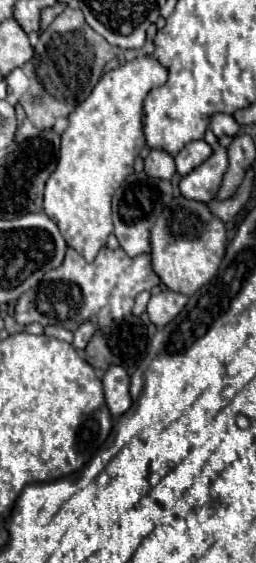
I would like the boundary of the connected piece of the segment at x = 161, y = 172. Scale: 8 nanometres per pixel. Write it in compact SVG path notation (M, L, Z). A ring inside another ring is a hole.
M151 150L145 158L145 172L149 172L149 176L171 180L171 176L175 174L175 162L167 152Z

